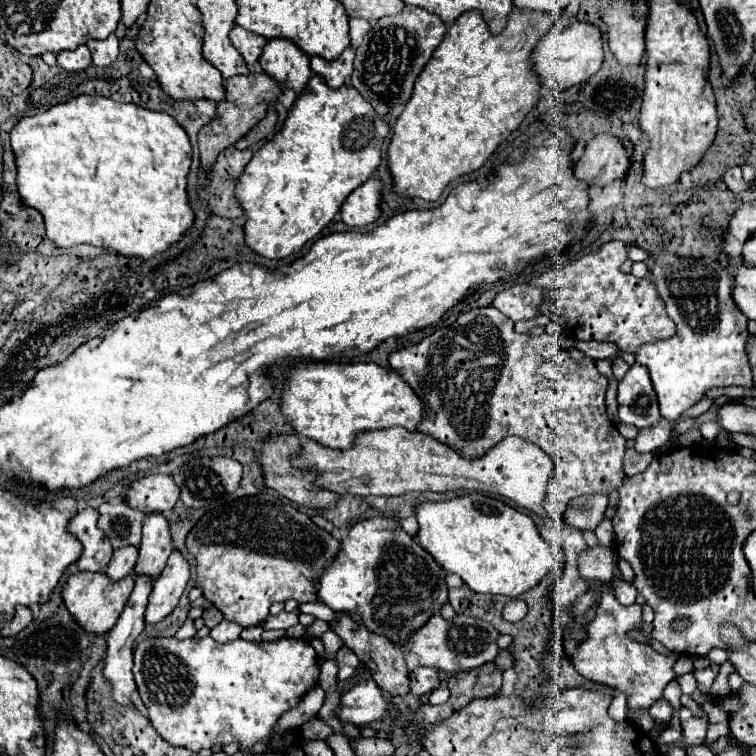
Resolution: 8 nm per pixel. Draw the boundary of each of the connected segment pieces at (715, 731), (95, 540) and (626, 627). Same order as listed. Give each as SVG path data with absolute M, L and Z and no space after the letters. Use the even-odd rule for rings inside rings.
M708 694L706 696L706 700L702 705L704 711L708 714L709 717L709 725L707 729L706 735L706 745L711 745L717 741L717 739L721 736L725 736L729 733L729 718L731 715L729 713L725 713L723 709L721 709L721 701L715 702L714 696Z
M85 507L69 523L69 531L75 533L85 547L77 561L77 567L81 571L105 571L113 555L113 547L111 543L107 543L107 535L99 531L97 521L99 511L93 507Z
M601 583L599 587L599 603L595 609L595 617L585 623L585 637L577 643L577 649L571 653L571 661L575 669L585 677L601 685L617 687L629 695L629 719L633 721L633 711L639 707L651 707L655 699L663 695L663 689L669 681L675 679L673 663L675 659L659 655L651 649L649 643L637 641L631 633L641 633L643 617L641 605L621 605L615 599L615 593L609 585ZM595 667L617 667L617 669L597 669Z

